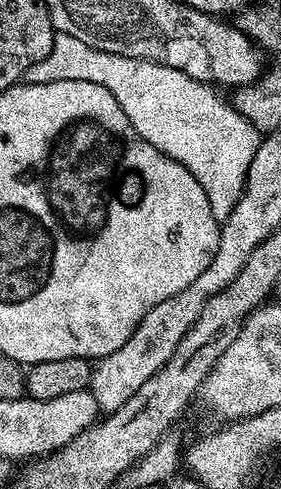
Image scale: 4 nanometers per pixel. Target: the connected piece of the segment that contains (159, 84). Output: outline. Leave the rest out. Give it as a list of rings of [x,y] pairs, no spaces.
[[[56,34],[49,55],[29,65],[22,78],[24,83],[37,85],[49,81],[93,81],[93,85],[109,89],[141,138],[149,141],[153,149],[165,153],[165,157],[185,165],[197,177],[201,189],[205,189],[213,217],[225,221],[233,213],[253,153],[259,148],[261,132],[235,108],[234,102],[226,103],[212,84],[197,81],[169,65],[105,53],[105,49],[93,49],[93,45],[85,45],[77,37],[61,34]]]

